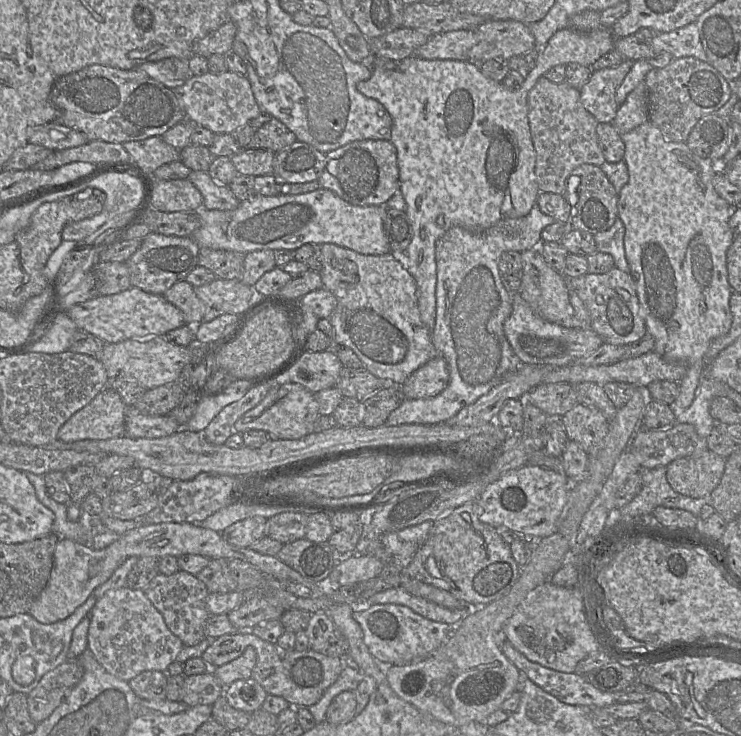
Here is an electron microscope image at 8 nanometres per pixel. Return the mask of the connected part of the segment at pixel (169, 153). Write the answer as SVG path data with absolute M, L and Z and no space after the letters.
M161 136L127 141L122 145L132 157L133 162L149 173L164 164L180 160L181 150L167 144Z

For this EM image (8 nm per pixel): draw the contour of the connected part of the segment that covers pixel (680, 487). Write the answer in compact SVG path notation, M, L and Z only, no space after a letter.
M707 449L670 462L665 467L666 478L672 489L681 495L708 497L722 478L725 460Z

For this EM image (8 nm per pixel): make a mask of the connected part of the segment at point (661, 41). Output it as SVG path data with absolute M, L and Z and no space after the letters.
M690 23L671 32L662 32L652 40L654 53L669 52L674 59L695 57L708 62L696 23Z

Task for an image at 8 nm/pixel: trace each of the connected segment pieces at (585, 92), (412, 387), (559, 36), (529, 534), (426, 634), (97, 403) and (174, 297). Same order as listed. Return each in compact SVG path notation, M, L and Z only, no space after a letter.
M624 60L615 67L592 71L587 82L580 88L580 100L584 108L599 123L612 123L619 105L616 92L633 66L634 61Z
M437 355L414 371L400 386L405 399L420 399L436 396L448 385L450 378L446 360Z
M563 28L558 30L549 39L546 46L538 51L538 59L536 65L530 69L529 73L524 79L522 87L516 90L510 90L504 86L503 83L496 82L485 77L479 66L473 64L468 60L452 60L452 59L423 59L415 55L408 56L400 61L397 61L394 69L385 69L373 65L372 74L368 80L361 81L357 84L357 90L363 95L376 99L389 112L392 118L391 127L391 143L397 150L397 165L399 169L399 190L406 202L406 213L410 219L413 236L407 249L404 252L406 255L406 269L414 278L417 285L417 299L420 311L420 317L423 324L432 332L435 325L436 318L436 283L437 283L437 267L435 259L435 247L437 240L451 227L459 226L470 231L483 231L502 218L518 218L526 216L537 202L538 189L536 175L535 175L535 161L536 153L530 134L530 127L528 121L528 93L535 85L537 80L545 74L549 69L556 65L567 65L570 63L578 63L583 66L591 67L600 57L606 53L614 50L614 35L609 29L602 29L595 32L579 32L570 28Z
M526 464L505 473L483 490L477 500L478 516L495 528L506 526L528 540L541 539L557 531L570 489L571 482L563 472Z
M399 604L354 606L353 618L362 628L364 642L383 666L405 665L427 658L444 644L454 629L454 626L429 620Z
M105 387L61 426L57 439L71 443L120 437L124 434L127 411L120 395Z
M185 279L176 282L163 296L183 314L186 325L202 321L205 307L195 293L194 286Z

